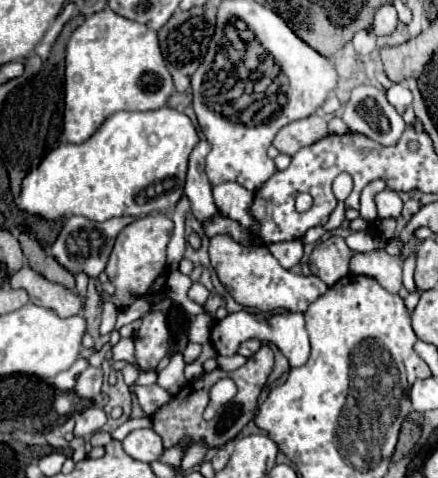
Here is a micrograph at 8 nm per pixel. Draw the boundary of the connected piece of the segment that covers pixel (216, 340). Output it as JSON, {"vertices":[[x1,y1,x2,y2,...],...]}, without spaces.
{"vertices":[[241,310,241,312,229,314,225,320,217,322,211,332,211,344,217,350,217,354,221,354,221,356,237,354,239,344,249,338,257,338,261,342,273,342,283,352,283,355,287,356,291,368,303,366,309,358,309,338,305,332,303,314,287,312,287,314,275,314,271,318,265,318,263,314,251,314,251,312]]}

